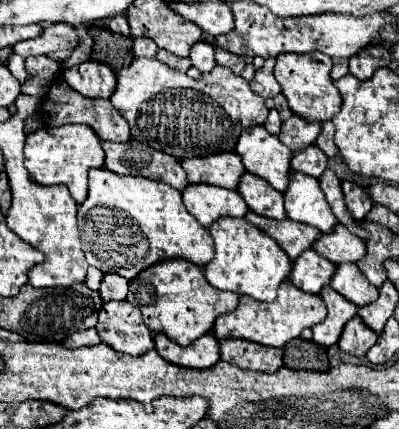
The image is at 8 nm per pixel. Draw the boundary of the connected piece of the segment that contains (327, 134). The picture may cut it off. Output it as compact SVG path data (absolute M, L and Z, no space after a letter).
M326 120L326 122L322 122L322 132L318 134L318 138L316 138L316 142L314 142L326 156L336 156L338 154L338 148L336 148L336 144L334 144L334 124L330 122L330 120Z

